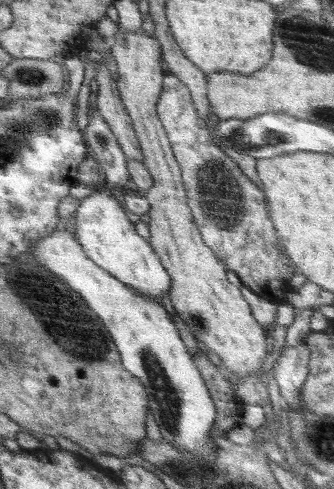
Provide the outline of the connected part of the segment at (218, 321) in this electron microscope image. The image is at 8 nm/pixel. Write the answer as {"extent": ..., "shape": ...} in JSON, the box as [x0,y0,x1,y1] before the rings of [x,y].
{"extent":[112,27,266,380],"shape":[[[141,27],[136,32],[119,29],[112,40],[113,56],[118,63],[119,90],[124,103],[133,117],[134,125],[144,150],[146,167],[151,171],[156,185],[144,192],[149,200],[151,244],[162,258],[163,264],[173,274],[172,292],[169,293],[183,321],[192,329],[200,346],[206,347],[223,361],[227,372],[235,380],[253,376],[258,378],[260,365],[266,357],[264,329],[252,317],[250,304],[242,297],[238,287],[226,278],[223,262],[205,244],[202,232],[192,215],[189,194],[185,188],[183,169],[174,151],[173,143],[161,117],[158,103],[164,91],[164,77],[168,74],[162,67],[165,51],[158,37],[150,37]]]}

